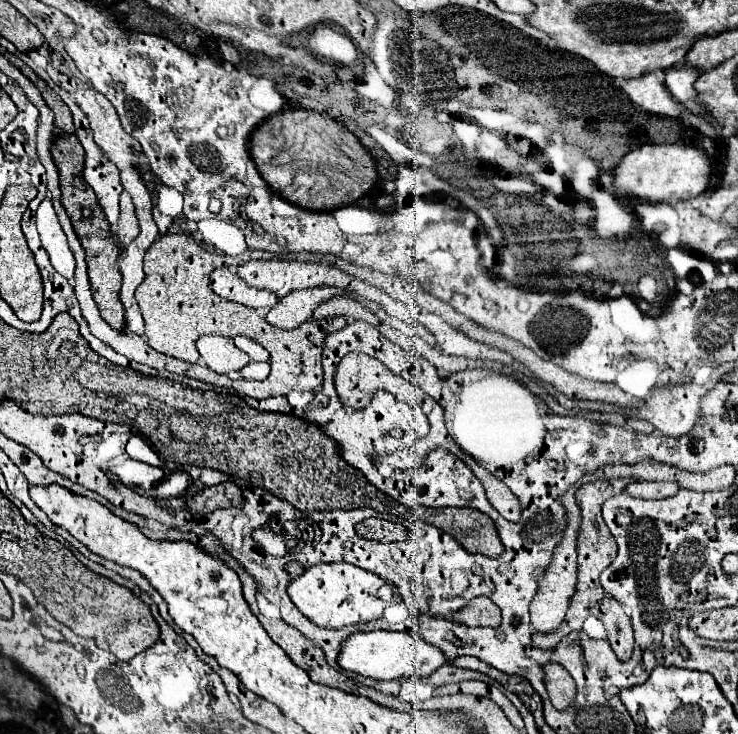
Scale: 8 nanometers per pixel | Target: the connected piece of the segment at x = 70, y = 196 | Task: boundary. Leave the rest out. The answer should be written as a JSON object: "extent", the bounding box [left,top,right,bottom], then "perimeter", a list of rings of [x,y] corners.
{"extent":[3,52,125,330],"perimeter":[[[3,52],[3,56],[13,64],[17,66],[39,90],[41,90],[41,96],[45,98],[47,106],[53,110],[55,114],[55,126],[63,132],[63,136],[53,144],[51,152],[53,152],[53,162],[57,164],[57,170],[59,170],[59,176],[61,176],[61,204],[63,208],[67,210],[71,222],[73,222],[73,228],[75,228],[75,234],[81,242],[81,246],[85,248],[87,252],[87,272],[89,272],[89,282],[91,282],[91,294],[93,294],[93,300],[101,312],[101,318],[113,328],[113,330],[123,330],[125,326],[125,318],[123,318],[123,304],[119,300],[119,288],[121,288],[121,274],[119,274],[119,266],[117,266],[117,256],[119,256],[119,248],[113,240],[113,234],[111,234],[111,226],[103,214],[103,208],[99,206],[97,202],[97,196],[95,192],[85,184],[83,180],[83,168],[85,168],[85,152],[83,148],[79,146],[79,140],[75,140],[73,136],[73,120],[71,120],[71,112],[69,108],[65,106],[65,102],[27,66],[23,64],[17,56],[13,56],[11,52]]]}

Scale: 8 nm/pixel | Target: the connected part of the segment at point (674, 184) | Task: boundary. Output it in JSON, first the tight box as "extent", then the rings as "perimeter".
{"extent":[613,144,713,202],"perimeter":[[[643,144],[629,152],[615,168],[613,186],[631,190],[645,202],[661,202],[669,198],[687,200],[703,194],[711,184],[711,176],[713,162],[701,148],[685,144]]]}

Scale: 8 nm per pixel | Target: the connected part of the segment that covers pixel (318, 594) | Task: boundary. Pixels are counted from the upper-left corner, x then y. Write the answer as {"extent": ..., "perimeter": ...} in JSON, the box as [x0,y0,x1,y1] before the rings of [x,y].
{"extent":[287,562,401,628],"perimeter":[[[347,562],[317,564],[317,566],[307,568],[301,576],[289,582],[287,594],[305,618],[325,628],[343,628],[343,626],[351,626],[359,622],[377,620],[383,616],[383,610],[391,602],[401,600],[395,588],[387,580]]]}

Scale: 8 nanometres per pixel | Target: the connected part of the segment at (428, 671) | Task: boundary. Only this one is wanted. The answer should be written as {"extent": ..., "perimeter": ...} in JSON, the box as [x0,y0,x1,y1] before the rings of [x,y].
{"extent":[337,632,447,680],"perimeter":[[[353,632],[341,646],[337,662],[343,670],[363,674],[373,680],[395,680],[403,676],[431,676],[447,658],[431,644],[405,632]]]}

